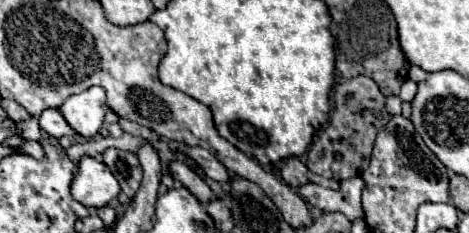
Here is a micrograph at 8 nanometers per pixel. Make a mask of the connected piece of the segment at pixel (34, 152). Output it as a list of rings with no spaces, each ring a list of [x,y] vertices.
[[[24,140],[24,144],[20,144],[18,148],[16,148],[16,152],[18,154],[30,154],[30,156],[34,156],[34,158],[44,158],[44,150],[42,150],[42,146],[38,144],[38,142],[34,142],[34,140]]]

